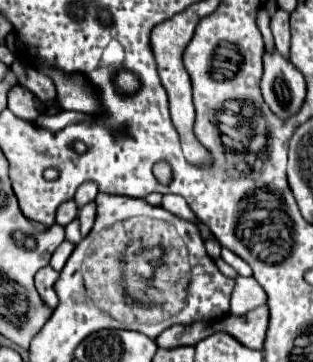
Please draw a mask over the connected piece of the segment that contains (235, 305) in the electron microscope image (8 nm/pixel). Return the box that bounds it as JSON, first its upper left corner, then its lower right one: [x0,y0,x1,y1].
[231,277,267,315]

